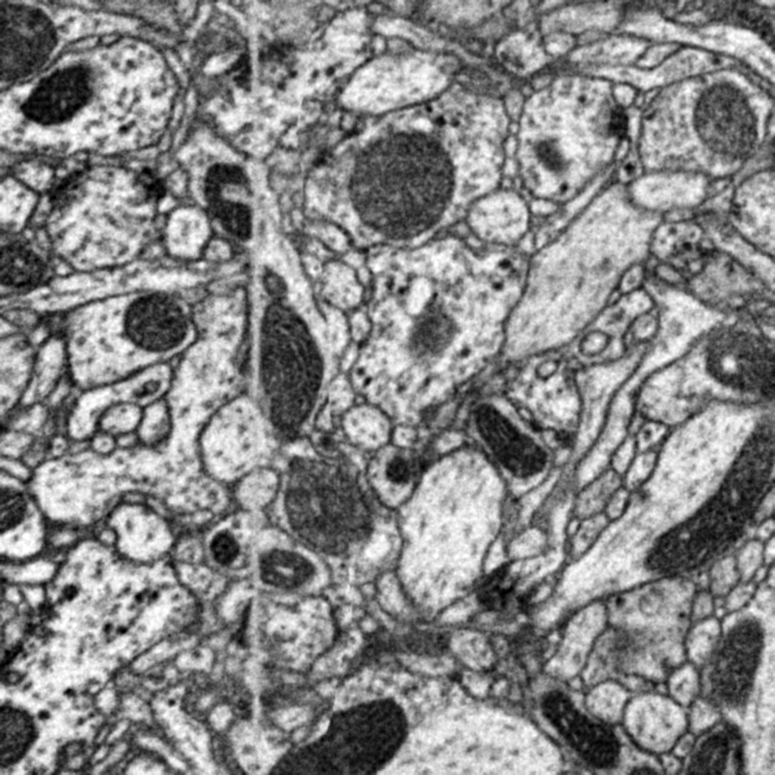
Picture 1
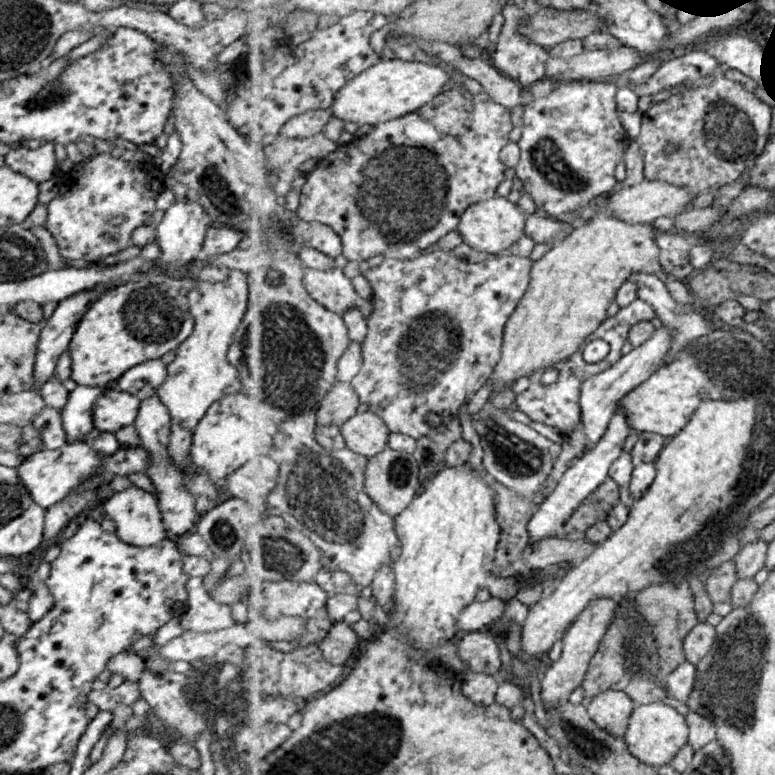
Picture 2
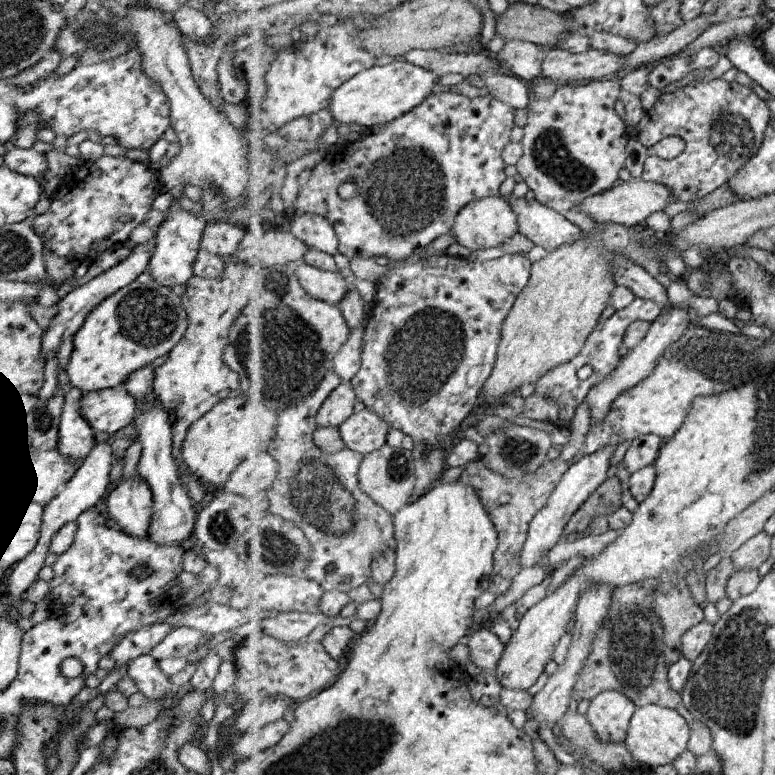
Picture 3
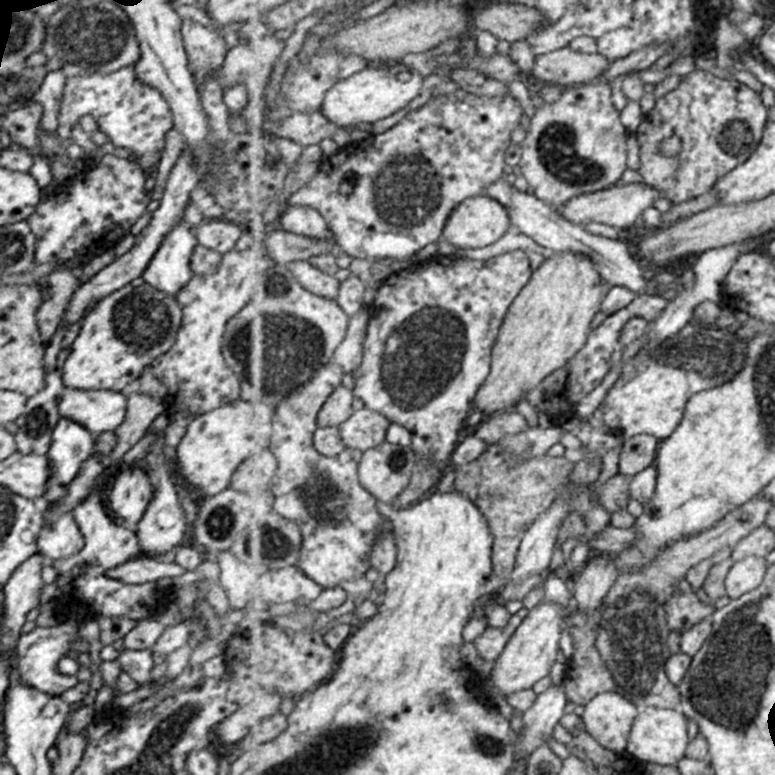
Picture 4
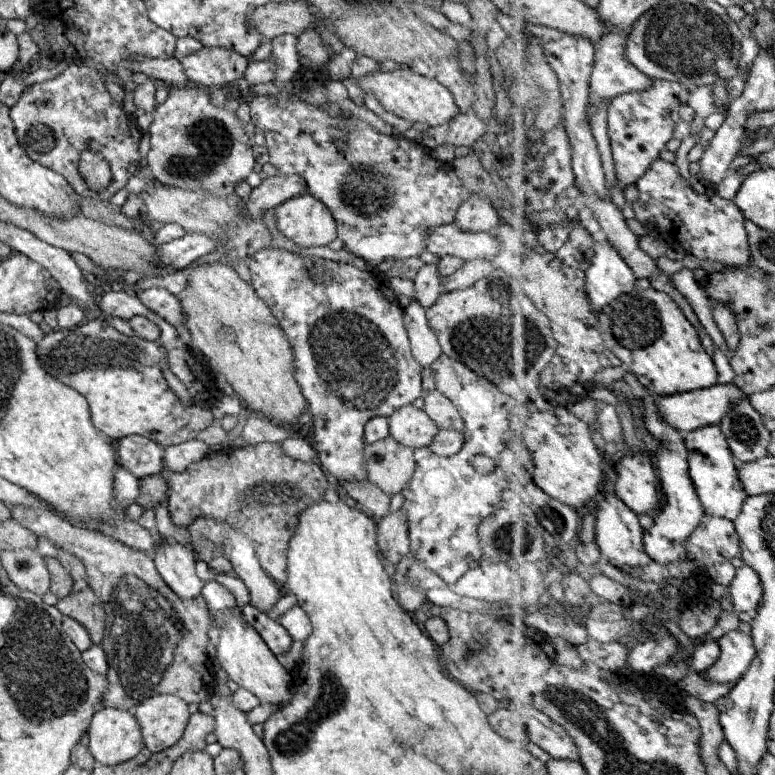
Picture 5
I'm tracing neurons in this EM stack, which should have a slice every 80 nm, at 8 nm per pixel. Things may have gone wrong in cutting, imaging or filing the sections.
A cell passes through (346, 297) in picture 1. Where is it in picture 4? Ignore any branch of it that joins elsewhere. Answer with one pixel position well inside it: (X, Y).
(314, 280)

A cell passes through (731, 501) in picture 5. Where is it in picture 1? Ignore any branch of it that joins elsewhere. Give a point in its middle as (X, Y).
(151, 384)

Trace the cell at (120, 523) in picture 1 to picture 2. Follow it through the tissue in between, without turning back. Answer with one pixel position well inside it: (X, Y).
(137, 522)

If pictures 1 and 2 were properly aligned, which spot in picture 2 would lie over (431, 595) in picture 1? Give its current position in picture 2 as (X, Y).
(431, 604)

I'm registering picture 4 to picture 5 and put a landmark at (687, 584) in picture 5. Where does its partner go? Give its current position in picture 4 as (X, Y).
(87, 584)

